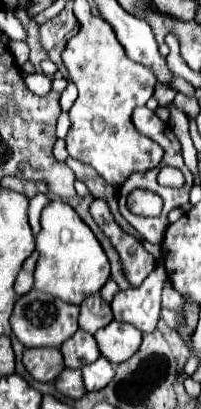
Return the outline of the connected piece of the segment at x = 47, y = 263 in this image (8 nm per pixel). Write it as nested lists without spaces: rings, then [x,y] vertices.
[[[61,198],[53,200],[43,210],[41,226],[43,230],[35,236],[39,250],[35,288],[41,288],[41,292],[49,292],[69,304],[81,304],[87,296],[97,294],[109,278],[109,260],[91,228]]]

